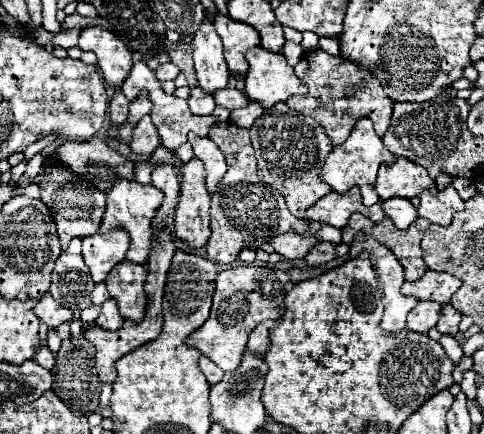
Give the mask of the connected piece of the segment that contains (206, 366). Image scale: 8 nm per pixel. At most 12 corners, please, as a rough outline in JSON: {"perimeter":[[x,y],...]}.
{"perimeter":[[209,357],[199,359],[199,369],[209,383],[223,379],[221,367]]}

